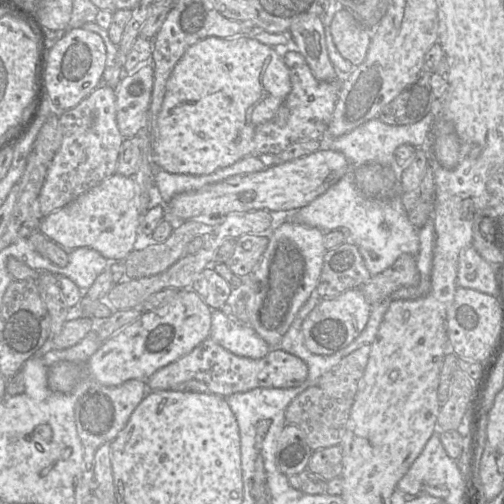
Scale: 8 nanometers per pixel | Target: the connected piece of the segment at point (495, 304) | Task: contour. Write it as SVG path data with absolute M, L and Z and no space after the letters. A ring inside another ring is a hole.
M458 287L447 310L447 335L452 352L459 358L483 363L498 337L501 321L500 302L476 290Z

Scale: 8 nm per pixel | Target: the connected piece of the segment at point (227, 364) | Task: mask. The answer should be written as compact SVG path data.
M210 337L191 352L155 371L145 382L148 391L170 390L210 393L228 397L255 388L293 388L308 377L308 367L299 357L280 349L271 349L260 359L237 356Z

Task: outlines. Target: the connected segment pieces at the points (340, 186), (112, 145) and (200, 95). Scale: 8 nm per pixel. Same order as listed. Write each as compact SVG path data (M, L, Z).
M353 169L309 205L290 213L286 221L314 227L323 232L340 231L346 236L347 243L358 247L371 276L380 274L391 267L401 255L410 254L416 257L419 252L419 230L408 218L401 193L391 194L385 198L366 197L357 187Z
M110 86L95 88L76 107L62 114L59 123L62 143L47 170L39 193L43 217L116 173L120 147L125 140L117 124L115 90Z
M206 37L191 45L175 65L157 117L154 163L170 173L208 175L253 155L256 127L276 114L291 90L290 72L275 50L250 37Z

